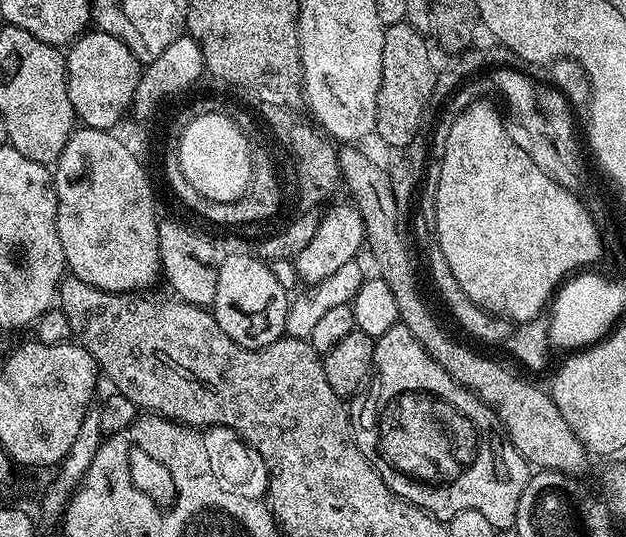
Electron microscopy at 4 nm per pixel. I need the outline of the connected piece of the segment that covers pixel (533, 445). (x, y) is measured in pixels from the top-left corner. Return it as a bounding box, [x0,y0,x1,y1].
[339,148,589,476]

